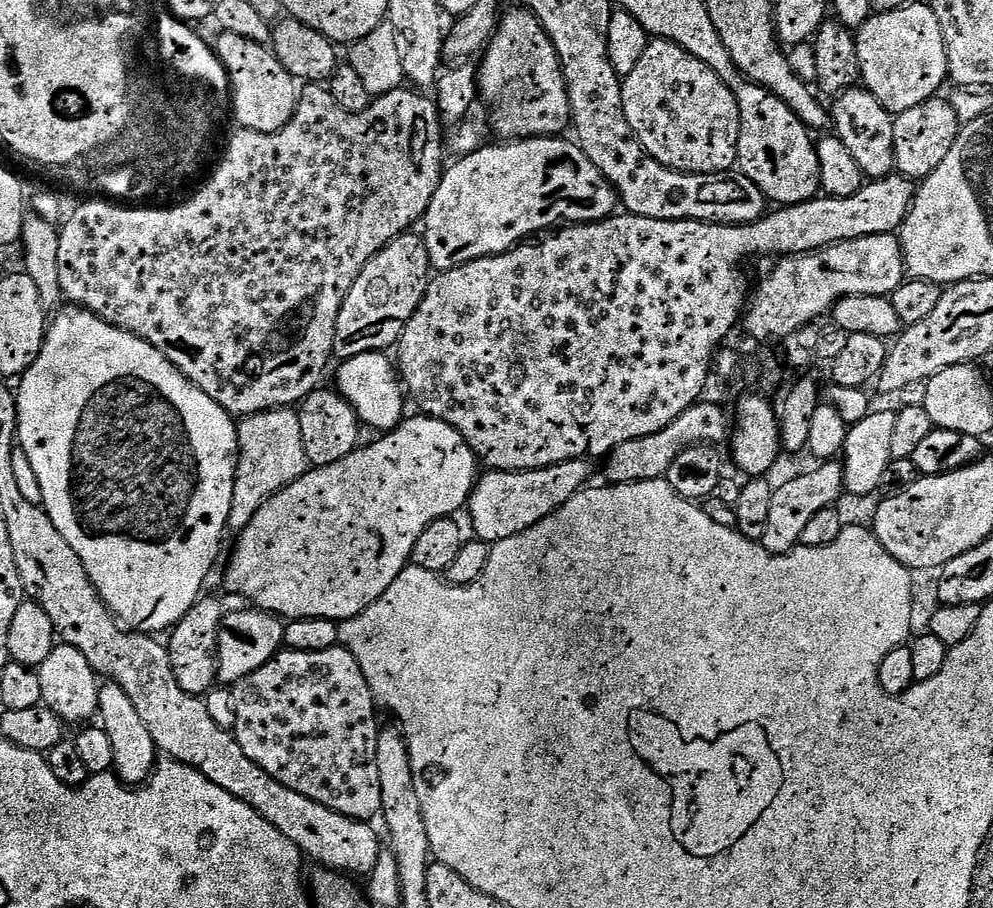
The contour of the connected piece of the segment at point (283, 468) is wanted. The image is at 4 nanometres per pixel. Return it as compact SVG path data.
M291 407L259 412L257 416L241 419L238 431L240 461L236 467L234 506L230 524L233 529L243 530L254 518L254 514L258 514L263 504L309 471L310 465L302 440L300 413Z

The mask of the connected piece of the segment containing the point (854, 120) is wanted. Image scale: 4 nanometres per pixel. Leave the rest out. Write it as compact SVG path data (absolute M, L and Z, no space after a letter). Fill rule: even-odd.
M867 90L847 91L836 104L838 135L850 150L854 162L863 170L869 181L879 182L891 177L896 169L896 120Z

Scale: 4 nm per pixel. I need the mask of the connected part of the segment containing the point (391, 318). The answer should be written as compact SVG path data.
M405 234L397 237L368 264L365 271L354 282L350 294L344 299L340 310L340 321L336 327L341 341L352 340L379 324L407 322L420 309L424 295L428 293L432 263L423 239L419 235Z

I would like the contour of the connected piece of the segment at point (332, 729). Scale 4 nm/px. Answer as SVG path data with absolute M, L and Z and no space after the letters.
M341 646L322 652L281 650L270 663L244 679L238 691L236 741L246 750L246 758L262 766L270 778L278 778L282 786L290 786L297 794L355 820L372 822L385 811L382 769L378 762L382 729L376 717L378 701L354 654Z

